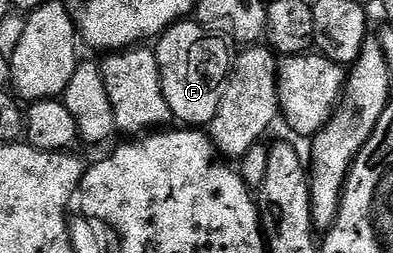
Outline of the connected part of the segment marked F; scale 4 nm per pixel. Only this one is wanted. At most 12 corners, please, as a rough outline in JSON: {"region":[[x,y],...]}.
{"region":[[195,20],[159,35],[163,95],[210,127],[233,69],[227,38]]}

